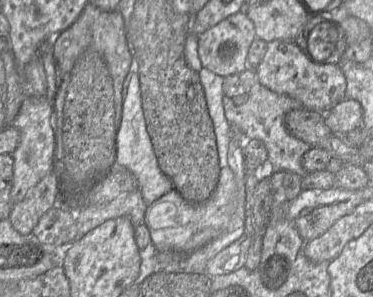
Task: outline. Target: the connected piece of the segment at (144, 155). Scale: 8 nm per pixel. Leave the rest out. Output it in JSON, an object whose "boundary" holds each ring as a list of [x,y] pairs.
{"boundary":[[[138,68],[130,80],[127,94],[122,104],[121,123],[116,136],[116,167],[131,172],[138,182],[145,203],[151,205],[174,189],[172,181],[161,171],[148,134],[143,113]]]}

